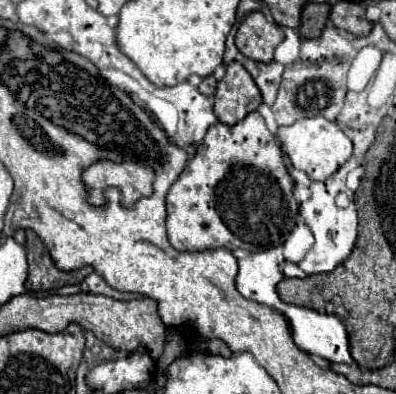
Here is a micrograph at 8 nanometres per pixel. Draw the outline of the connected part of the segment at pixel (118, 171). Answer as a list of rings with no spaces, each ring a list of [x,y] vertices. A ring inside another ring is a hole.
[[[101,159],[81,173],[81,181],[87,189],[87,201],[95,207],[107,203],[105,189],[115,187],[121,193],[121,205],[131,209],[141,197],[149,197],[153,193],[153,179],[155,171],[135,161],[115,163],[111,159]]]

